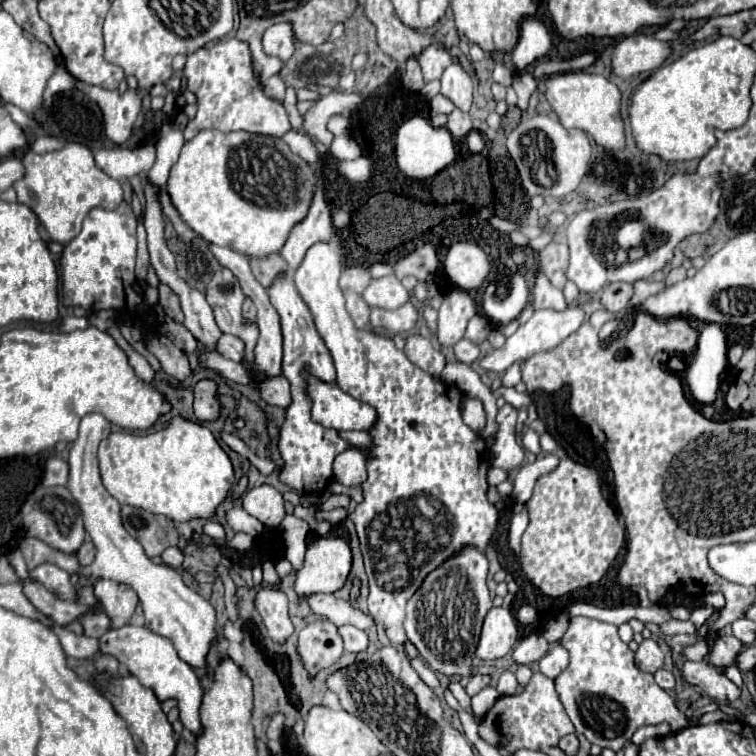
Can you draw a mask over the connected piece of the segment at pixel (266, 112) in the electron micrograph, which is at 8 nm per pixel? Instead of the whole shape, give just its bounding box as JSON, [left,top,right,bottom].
[185,37,291,141]

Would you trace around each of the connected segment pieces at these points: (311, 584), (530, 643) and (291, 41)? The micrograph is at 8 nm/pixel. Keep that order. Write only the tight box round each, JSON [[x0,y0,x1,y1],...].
[[295,537,349,597],[513,635,549,665],[263,21,295,61]]

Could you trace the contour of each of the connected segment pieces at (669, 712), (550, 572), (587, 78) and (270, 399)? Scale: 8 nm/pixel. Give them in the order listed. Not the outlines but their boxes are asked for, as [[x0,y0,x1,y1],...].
[[555,617,689,749],[513,457,625,597],[545,73,625,151],[255,375,291,409]]

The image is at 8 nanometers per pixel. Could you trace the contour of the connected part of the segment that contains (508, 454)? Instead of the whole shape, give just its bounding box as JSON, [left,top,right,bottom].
[491,405,523,471]

